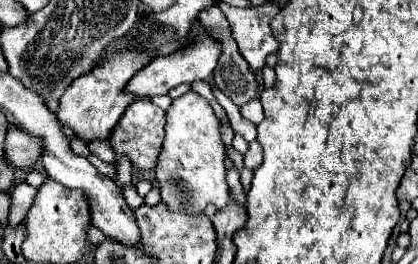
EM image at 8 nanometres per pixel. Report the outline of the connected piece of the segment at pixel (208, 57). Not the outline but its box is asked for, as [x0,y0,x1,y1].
[127,38,221,98]

